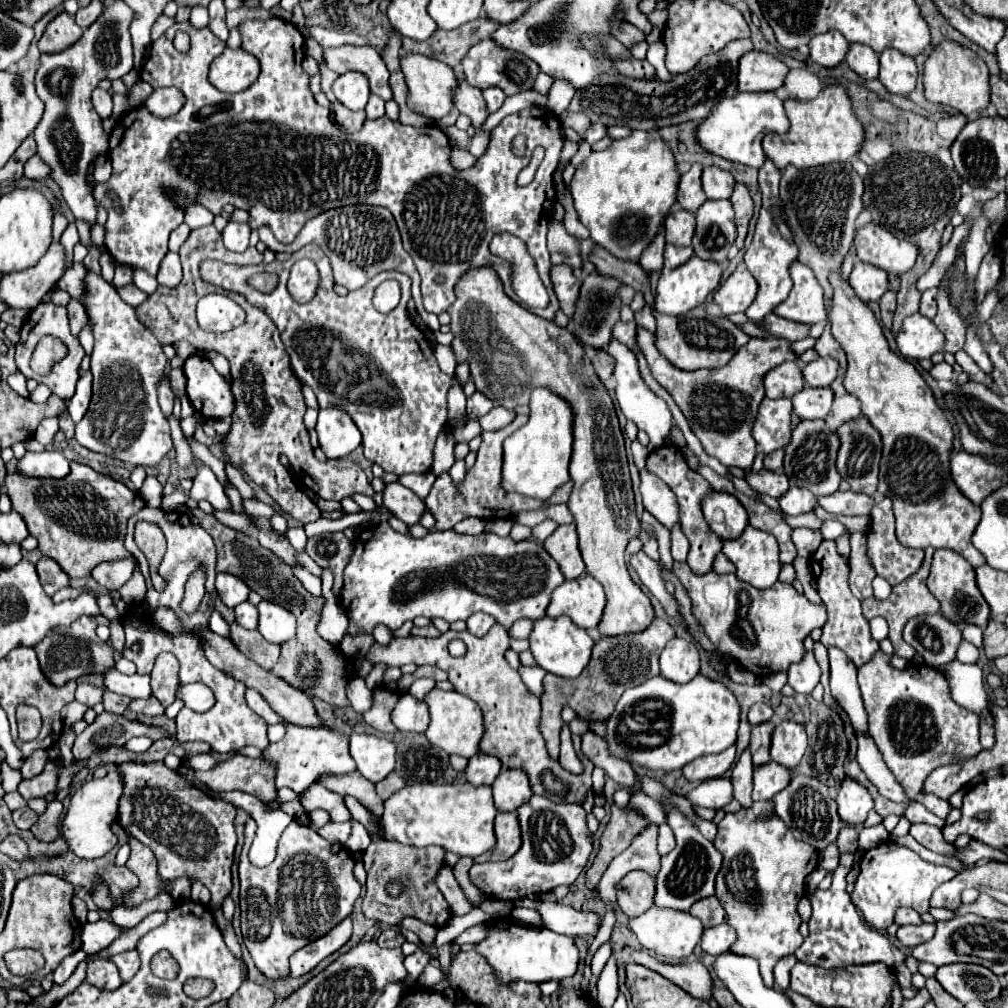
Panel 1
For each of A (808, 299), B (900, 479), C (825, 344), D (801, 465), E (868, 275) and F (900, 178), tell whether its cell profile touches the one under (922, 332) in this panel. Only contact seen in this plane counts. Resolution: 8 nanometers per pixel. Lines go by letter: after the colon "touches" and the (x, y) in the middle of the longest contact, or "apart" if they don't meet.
A: apart
B: touches (908, 359)
C: apart
D: apart
E: apart
F: touches (904, 319)

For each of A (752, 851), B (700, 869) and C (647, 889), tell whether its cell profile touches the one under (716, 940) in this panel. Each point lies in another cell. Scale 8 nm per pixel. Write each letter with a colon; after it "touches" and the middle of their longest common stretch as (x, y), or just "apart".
A: touches (735, 931)
B: apart
C: apart

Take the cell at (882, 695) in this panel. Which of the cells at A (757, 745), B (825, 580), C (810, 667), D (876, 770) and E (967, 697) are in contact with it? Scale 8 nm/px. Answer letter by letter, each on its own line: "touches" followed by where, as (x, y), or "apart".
A: apart
B: touches (868, 659)
C: apart
D: touches (888, 767)
E: touches (963, 706)

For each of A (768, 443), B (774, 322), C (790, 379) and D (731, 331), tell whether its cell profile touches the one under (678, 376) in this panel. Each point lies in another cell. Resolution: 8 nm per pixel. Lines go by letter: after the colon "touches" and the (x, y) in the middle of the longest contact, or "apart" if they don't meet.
A: touches (754, 424)
B: touches (781, 337)
C: touches (773, 368)
D: touches (696, 369)

